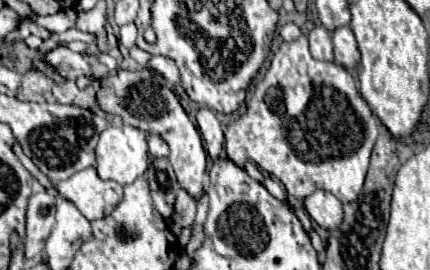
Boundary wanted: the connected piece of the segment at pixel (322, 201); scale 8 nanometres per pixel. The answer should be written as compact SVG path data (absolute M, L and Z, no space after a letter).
M315 191L303 203L311 219L317 221L323 229L335 231L343 223L343 203L333 193Z

